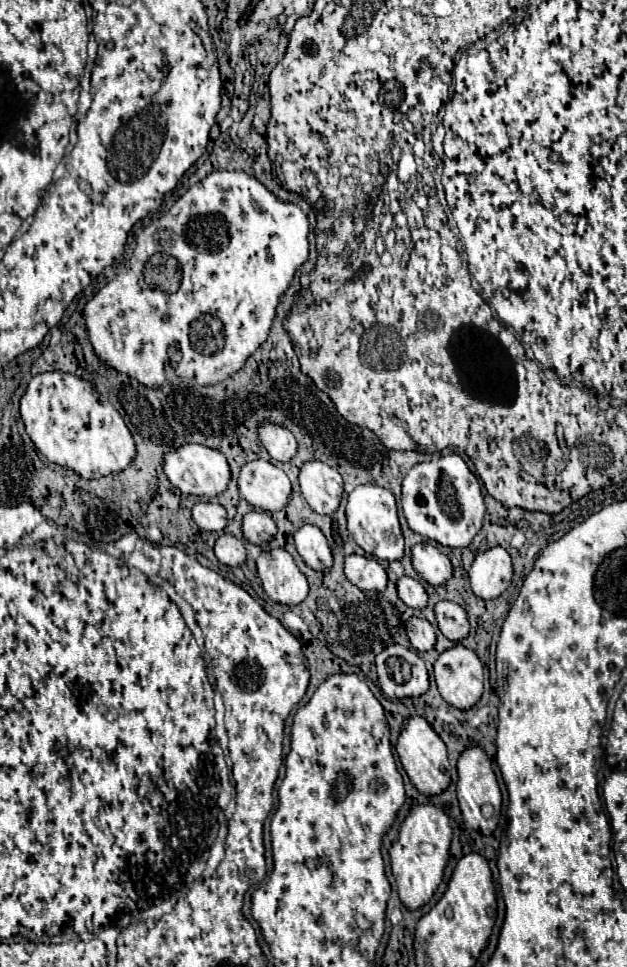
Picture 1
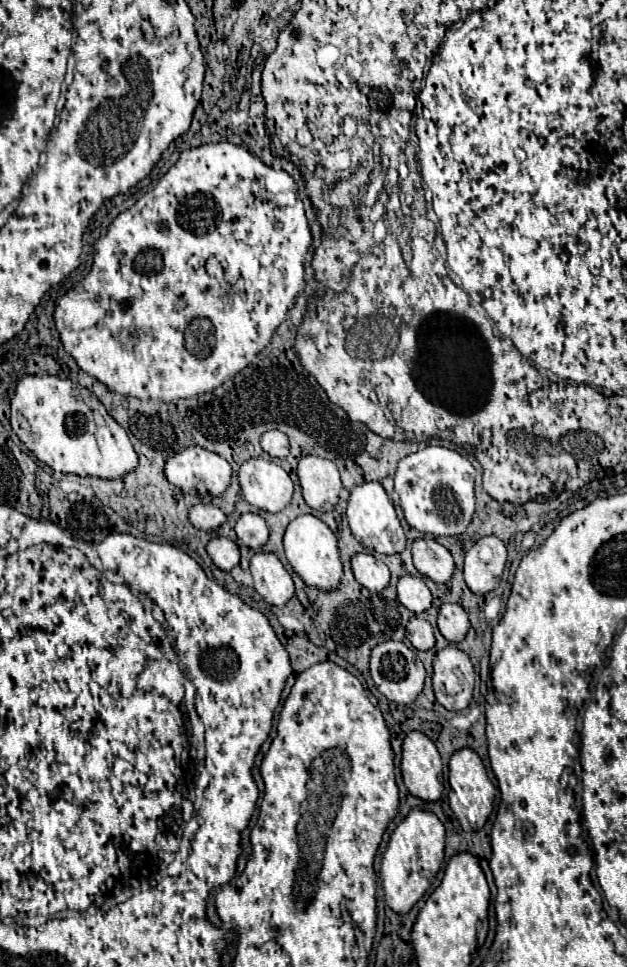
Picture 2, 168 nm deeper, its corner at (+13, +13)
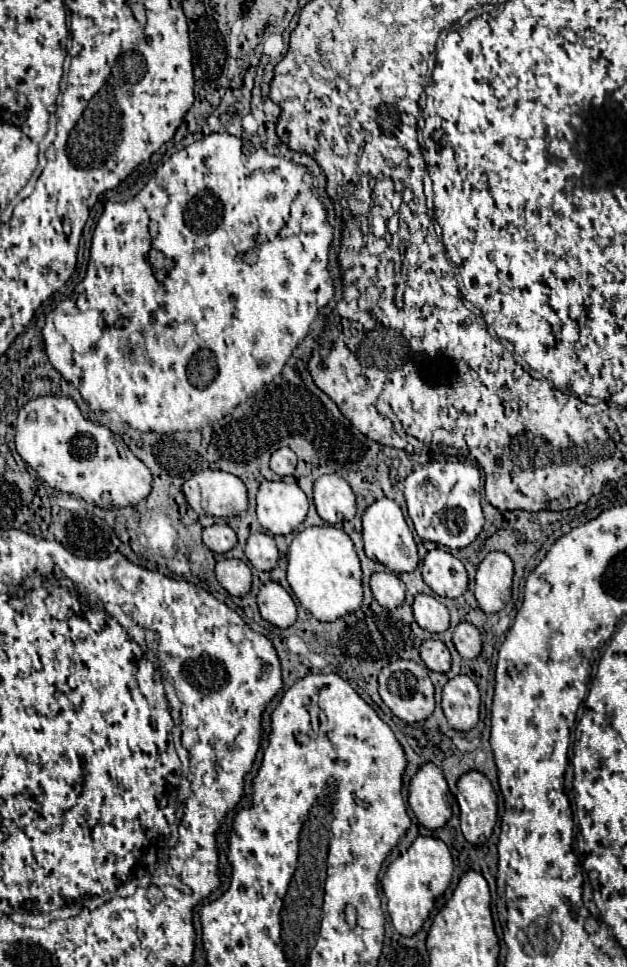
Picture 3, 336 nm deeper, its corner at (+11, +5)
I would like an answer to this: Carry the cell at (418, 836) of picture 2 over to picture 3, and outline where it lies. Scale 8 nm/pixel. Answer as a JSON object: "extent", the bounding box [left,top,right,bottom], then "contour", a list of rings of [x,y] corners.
{"extent":[383,836,453,936],"contour":[[[419,836],[411,848],[393,860],[383,878],[383,892],[387,898],[387,912],[395,930],[401,936],[415,936],[429,918],[435,900],[445,894],[453,878],[453,858],[449,848],[439,838]]]}

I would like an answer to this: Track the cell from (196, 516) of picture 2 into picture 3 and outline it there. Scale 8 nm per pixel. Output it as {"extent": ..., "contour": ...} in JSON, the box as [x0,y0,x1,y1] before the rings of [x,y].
{"extent":[203,524,237,554],"contour":[[[215,524],[203,530],[203,542],[209,550],[217,554],[225,554],[235,548],[237,544],[237,534],[227,526],[227,524]]]}

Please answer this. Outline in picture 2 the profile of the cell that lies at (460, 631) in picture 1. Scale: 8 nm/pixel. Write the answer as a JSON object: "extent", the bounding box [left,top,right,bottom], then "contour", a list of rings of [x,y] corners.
{"extent":[437,604,469,642],"contour":[[[441,604],[437,612],[437,628],[449,642],[461,642],[469,630],[469,618],[459,604]]]}

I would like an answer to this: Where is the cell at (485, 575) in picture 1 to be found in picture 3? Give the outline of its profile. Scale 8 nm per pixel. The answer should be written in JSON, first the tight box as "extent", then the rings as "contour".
{"extent":[475,552,513,614],"contour":[[[489,552],[477,568],[475,598],[485,614],[505,608],[505,596],[513,584],[513,562],[503,552]]]}

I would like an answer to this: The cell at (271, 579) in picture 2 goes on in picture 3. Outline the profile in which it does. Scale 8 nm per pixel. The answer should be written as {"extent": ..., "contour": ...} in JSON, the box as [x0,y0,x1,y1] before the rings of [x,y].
{"extent":[257,582,297,628],"contour":[[[267,582],[261,588],[257,596],[257,604],[263,620],[267,620],[277,628],[289,628],[297,620],[297,606],[293,598],[277,582]]]}

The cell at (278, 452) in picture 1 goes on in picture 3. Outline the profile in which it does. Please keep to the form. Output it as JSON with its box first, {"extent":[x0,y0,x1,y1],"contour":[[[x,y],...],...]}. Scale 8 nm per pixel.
{"extent":[271,448,297,476],"contour":[[[281,448],[271,456],[271,470],[277,476],[291,476],[297,466],[297,456],[289,448]]]}

